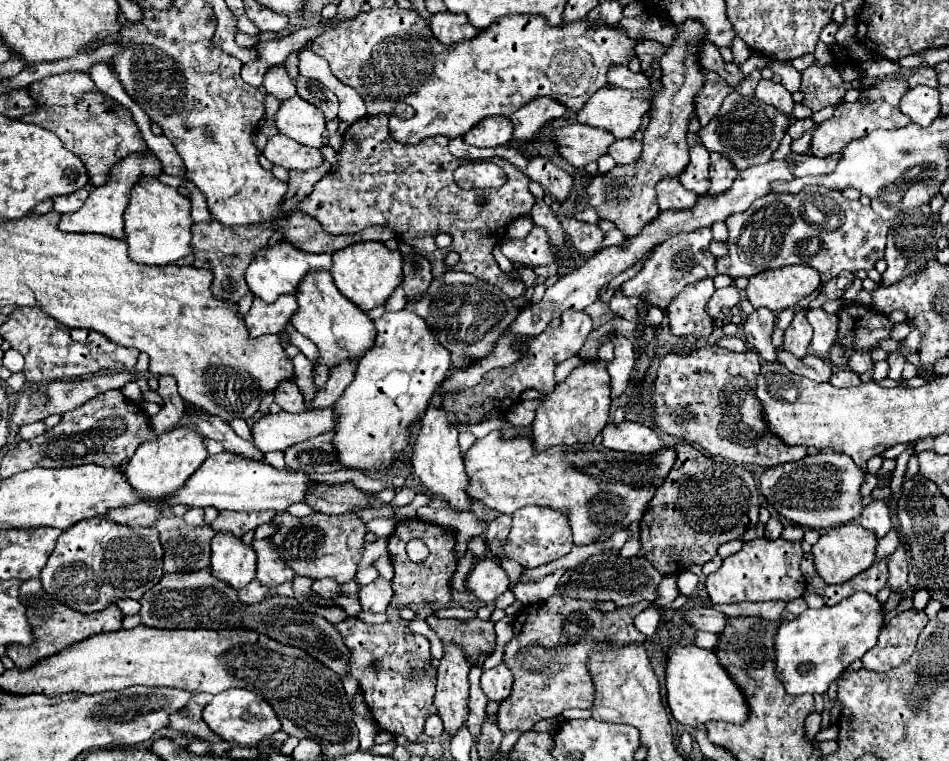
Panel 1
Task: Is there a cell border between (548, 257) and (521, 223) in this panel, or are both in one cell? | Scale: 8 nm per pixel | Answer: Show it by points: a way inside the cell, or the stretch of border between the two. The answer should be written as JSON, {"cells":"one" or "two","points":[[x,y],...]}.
{"cells":"two","points":[[509,239],[524,239],[528,234],[530,234],[530,232],[535,228],[535,226]]}

